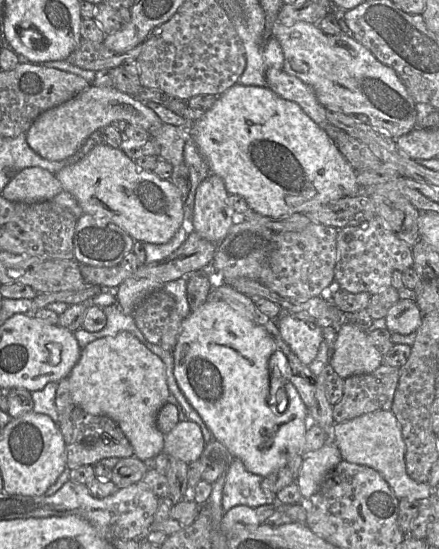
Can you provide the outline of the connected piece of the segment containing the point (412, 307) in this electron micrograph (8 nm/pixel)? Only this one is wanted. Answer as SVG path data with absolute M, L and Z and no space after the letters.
M399 299L385 317L390 333L408 335L416 332L421 324L422 314L415 301Z

